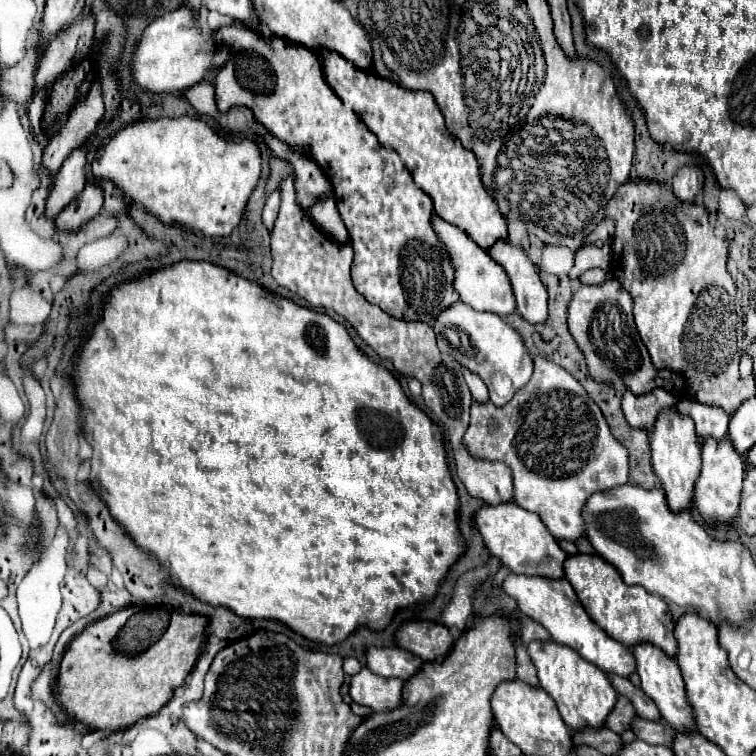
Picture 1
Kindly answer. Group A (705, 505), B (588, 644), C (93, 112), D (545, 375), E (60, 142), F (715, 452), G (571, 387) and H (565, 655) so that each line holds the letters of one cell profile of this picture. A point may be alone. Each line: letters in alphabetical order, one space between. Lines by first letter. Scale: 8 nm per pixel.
A F
B
C E
D G
H

